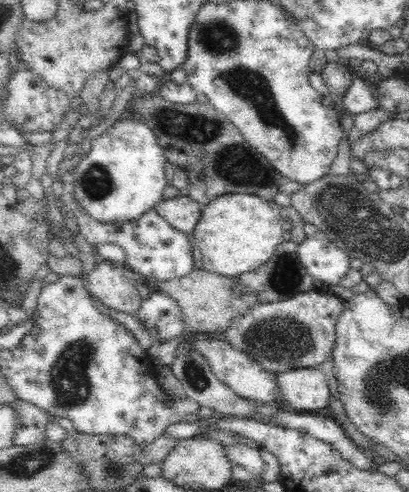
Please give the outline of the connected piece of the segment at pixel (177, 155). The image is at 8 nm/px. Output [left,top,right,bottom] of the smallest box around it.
[126,92,286,205]

